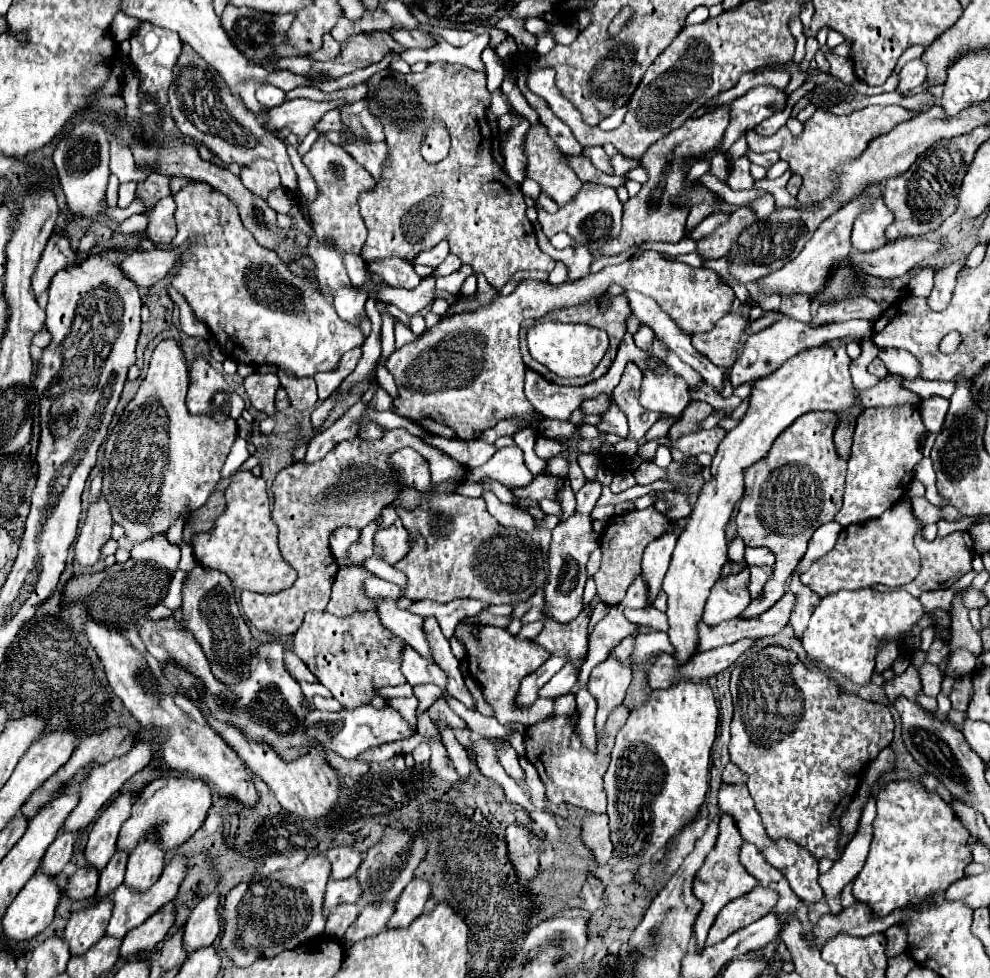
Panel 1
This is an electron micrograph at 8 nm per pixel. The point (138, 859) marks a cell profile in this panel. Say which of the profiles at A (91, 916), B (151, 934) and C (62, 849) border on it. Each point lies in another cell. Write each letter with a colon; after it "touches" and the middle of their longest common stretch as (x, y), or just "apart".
A: apart
B: apart
C: apart

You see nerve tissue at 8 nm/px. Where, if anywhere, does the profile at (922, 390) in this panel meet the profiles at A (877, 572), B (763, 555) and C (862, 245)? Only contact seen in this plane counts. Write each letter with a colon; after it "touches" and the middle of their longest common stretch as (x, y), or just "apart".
A: apart
B: apart
C: apart

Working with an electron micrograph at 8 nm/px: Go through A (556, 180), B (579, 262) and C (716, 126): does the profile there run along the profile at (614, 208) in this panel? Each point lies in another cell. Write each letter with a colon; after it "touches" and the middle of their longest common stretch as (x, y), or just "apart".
A: touches (572, 198)
B: touches (583, 245)
C: touches (619, 231)

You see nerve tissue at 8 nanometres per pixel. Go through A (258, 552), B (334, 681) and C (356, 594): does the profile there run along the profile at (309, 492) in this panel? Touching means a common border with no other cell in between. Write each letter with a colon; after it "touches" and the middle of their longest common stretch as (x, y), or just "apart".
A: touches (283, 560)
B: touches (303, 619)
C: touches (330, 589)

